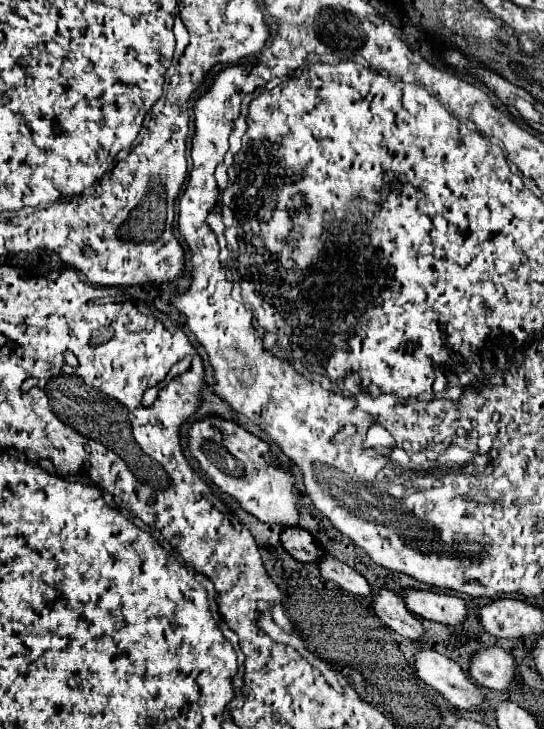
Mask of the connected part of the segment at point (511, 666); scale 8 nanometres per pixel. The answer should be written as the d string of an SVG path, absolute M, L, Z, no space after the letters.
M501 647L483 649L471 659L471 677L481 687L507 691L517 681L519 667L515 659Z

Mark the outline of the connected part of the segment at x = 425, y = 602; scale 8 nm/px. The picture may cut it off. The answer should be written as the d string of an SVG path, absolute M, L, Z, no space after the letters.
M407 589L403 595L407 609L423 619L443 623L443 625L461 625L467 619L467 605L461 597L433 591L415 591Z

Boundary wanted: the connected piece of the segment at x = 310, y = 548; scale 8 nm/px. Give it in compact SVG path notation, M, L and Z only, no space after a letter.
M291 527L281 533L283 547L291 553L293 559L301 563L315 563L325 557L323 547L313 539L313 535L301 527Z

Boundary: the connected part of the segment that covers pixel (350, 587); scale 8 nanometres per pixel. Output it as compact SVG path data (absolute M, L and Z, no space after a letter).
M325 557L319 563L319 569L321 569L321 575L327 581L333 581L341 589L345 589L345 591L349 591L349 593L353 593L357 597L371 597L373 595L371 585L367 583L367 579L363 575L359 575L355 569L351 569L349 565L337 561L337 559Z

